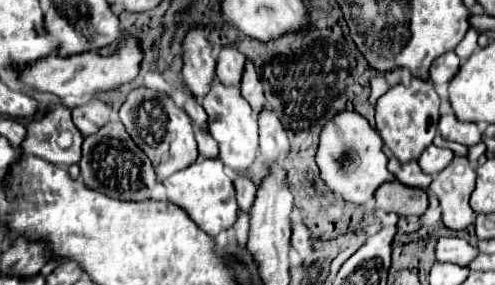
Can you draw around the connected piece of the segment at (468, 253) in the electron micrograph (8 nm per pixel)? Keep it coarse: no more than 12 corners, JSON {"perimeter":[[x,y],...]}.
{"perimeter":[[443,237],[437,243],[437,261],[467,267],[477,247],[467,239]]}

